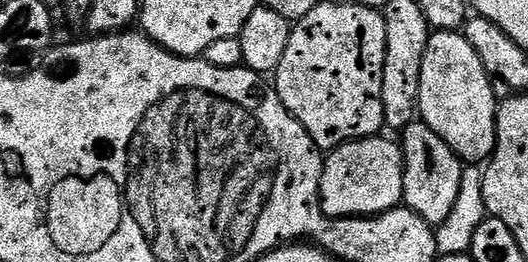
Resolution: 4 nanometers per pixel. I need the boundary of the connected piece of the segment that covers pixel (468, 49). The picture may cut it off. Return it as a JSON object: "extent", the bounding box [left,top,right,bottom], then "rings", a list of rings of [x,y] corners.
{"extent":[418,31,499,163],"rings":[[[434,31],[424,51],[424,63],[420,67],[420,95],[418,117],[463,163],[485,163],[496,147],[496,123],[498,122],[499,94],[494,92],[480,63],[480,55],[472,51],[472,43],[458,31]]]}

